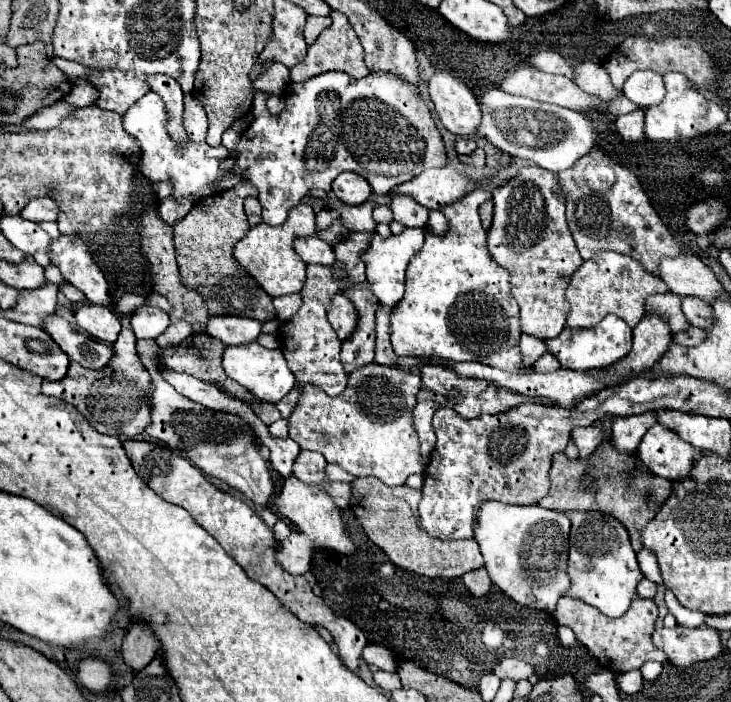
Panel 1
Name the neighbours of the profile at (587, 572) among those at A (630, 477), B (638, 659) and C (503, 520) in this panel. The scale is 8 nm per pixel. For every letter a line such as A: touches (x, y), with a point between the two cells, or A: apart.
A: touches (613, 517)
B: touches (599, 609)
C: touches (568, 552)

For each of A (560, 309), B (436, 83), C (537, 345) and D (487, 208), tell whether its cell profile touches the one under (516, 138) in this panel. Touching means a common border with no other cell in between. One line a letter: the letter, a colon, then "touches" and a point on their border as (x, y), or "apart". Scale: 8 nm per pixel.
A: touches (545, 168)
B: touches (480, 117)
C: apart
D: apart

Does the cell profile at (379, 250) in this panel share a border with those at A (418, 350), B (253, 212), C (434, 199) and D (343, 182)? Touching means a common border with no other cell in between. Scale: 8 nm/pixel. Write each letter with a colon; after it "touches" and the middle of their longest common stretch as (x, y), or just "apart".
A: touches (407, 266)
B: apart
C: apart
D: apart

